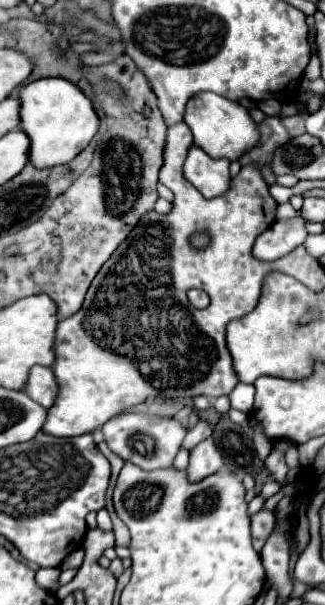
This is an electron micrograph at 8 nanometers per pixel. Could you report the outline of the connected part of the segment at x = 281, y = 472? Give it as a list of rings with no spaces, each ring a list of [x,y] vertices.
[[[277,441],[275,443],[275,451],[265,459],[265,469],[269,471],[269,475],[271,475],[271,479],[275,479],[281,487],[285,487],[287,485],[287,463],[285,463],[285,459],[283,459],[283,453],[285,453],[285,449],[287,447],[293,447],[293,443],[289,443],[289,441]]]

